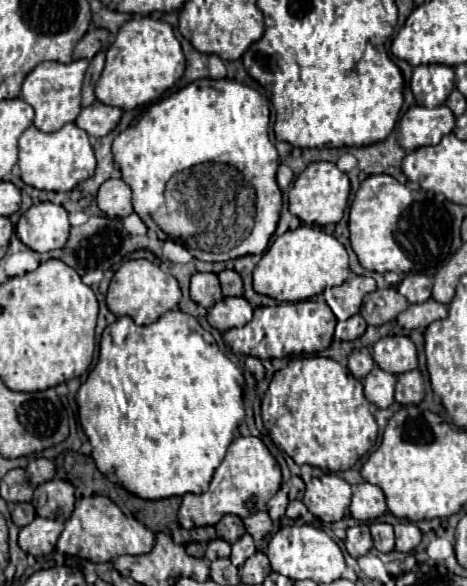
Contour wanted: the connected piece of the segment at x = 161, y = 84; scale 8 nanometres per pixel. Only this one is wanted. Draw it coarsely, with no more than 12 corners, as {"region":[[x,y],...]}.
{"region":[[127,20],[95,98],[121,110],[159,100],[181,78],[173,28]]}

